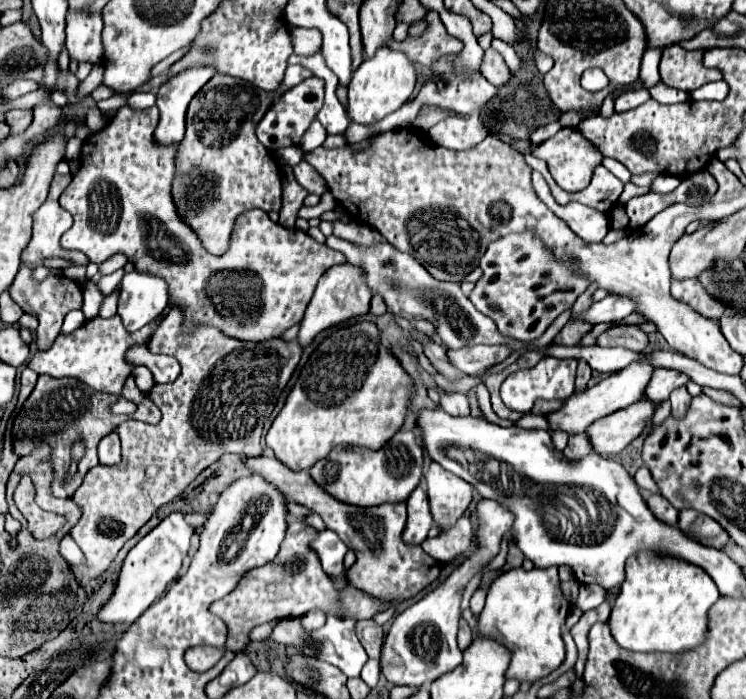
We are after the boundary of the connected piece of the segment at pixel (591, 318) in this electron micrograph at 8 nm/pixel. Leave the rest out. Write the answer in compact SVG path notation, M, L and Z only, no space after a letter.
M609 295L603 301L597 301L591 305L589 311L585 311L581 317L593 325L597 323L605 323L605 321L617 321L627 317L629 313L633 313L637 307L637 303L633 303L631 299L625 299L621 295Z

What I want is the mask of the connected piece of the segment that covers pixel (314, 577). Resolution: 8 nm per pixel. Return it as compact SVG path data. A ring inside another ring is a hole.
M293 521L287 527L285 541L277 553L277 557L265 567L257 567L249 571L239 587L225 595L221 601L211 605L211 613L221 617L229 629L229 637L225 647L233 653L239 653L249 643L249 633L253 627L269 621L279 621L287 617L303 617L311 609L323 609L325 613L339 613L341 617L349 615L355 619L369 619L377 611L381 611L387 603L381 599L371 599L359 589L347 585L343 591L337 591L333 581L323 573L319 557L309 547L317 531L303 521Z

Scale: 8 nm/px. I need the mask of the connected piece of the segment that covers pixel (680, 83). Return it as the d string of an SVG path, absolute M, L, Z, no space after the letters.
M681 45L663 47L659 63L661 81L669 87L691 93L697 87L705 85L707 81L723 79L721 71L703 65L703 53L705 53L703 49L687 51Z

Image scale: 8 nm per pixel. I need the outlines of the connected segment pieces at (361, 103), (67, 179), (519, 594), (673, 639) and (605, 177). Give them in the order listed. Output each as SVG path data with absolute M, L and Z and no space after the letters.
M379 49L373 59L361 63L361 67L353 73L349 83L349 101L347 101L347 115L353 123L373 125L381 121L385 115L397 111L413 93L415 89L415 69L411 61L405 57L403 51L393 49Z
M55 173L49 189L49 197L45 203L35 211L33 215L33 237L29 245L23 249L21 259L27 263L39 263L45 257L76 257L73 266L87 266L90 262L89 257L82 252L65 251L59 243L61 235L71 227L73 217L61 209L59 197L65 191L65 187L71 183L71 175L59 175Z
M557 567L549 569L531 569L525 571L509 569L499 575L489 591L483 613L479 615L477 631L481 637L495 639L503 643L511 653L511 665L507 669L507 679L515 677L519 681L535 683L541 677L547 677L565 661L565 643L561 639L561 627L567 619L571 603L561 595L561 581Z
M641 551L641 555L629 557L629 563L625 565L625 583L619 589L617 601L609 617L611 635L621 647L629 651L645 651L645 653L649 651L665 651L665 653L689 651L701 645L701 641L705 639L707 611L717 599L719 599L719 591L713 579L701 567L681 561L677 557L649 555L649 551Z
M529 151L525 153L525 161L527 161L527 165L531 169L539 171L545 177L547 185L551 187L551 195L555 197L557 203L579 201L583 205L589 205L593 209L599 209L599 211L607 213L607 211L611 211L616 206L624 188L624 184L611 171L607 171L605 167L597 167L587 189L581 189L581 191L575 193L566 192L553 181L551 173L547 171L547 163L545 161L533 157Z

